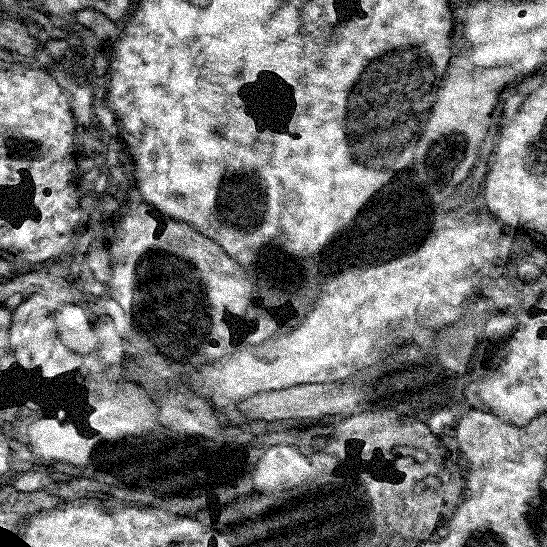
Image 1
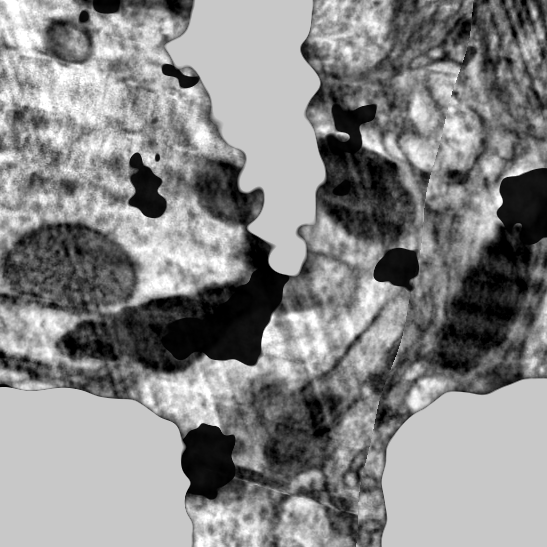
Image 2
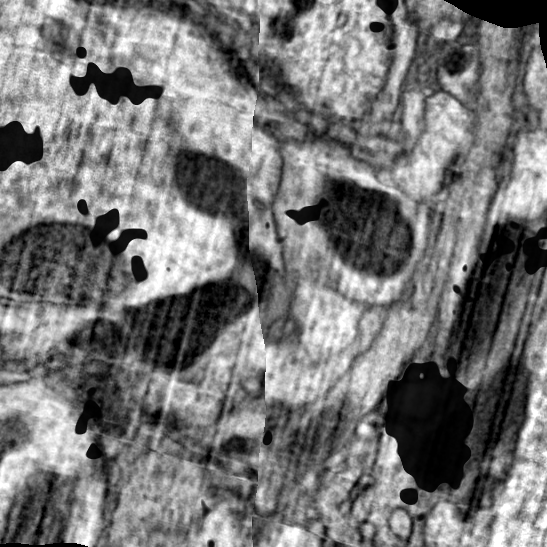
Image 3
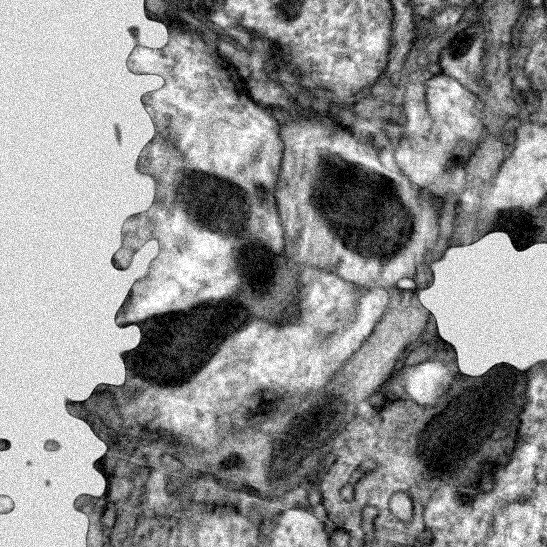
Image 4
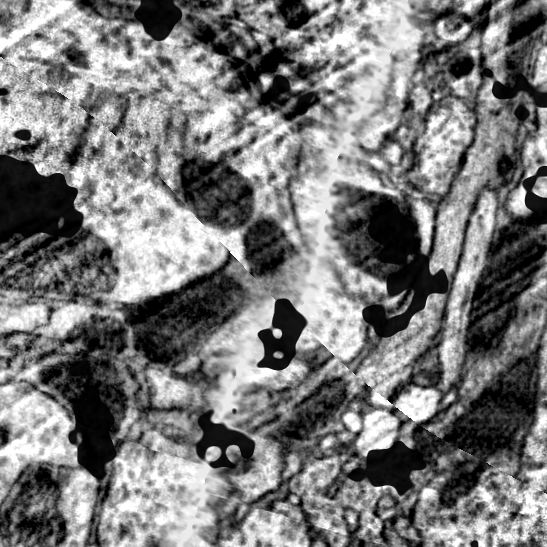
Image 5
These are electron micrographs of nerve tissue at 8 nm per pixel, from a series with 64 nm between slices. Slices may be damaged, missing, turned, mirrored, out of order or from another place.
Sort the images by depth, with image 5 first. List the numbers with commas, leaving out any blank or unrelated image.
5, 3, 4, 2, 1

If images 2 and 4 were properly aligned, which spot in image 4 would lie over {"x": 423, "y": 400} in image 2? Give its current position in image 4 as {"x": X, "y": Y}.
{"x": 426, "y": 385}

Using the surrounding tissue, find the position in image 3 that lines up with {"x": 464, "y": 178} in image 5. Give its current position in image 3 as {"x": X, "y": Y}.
{"x": 456, "y": 174}

